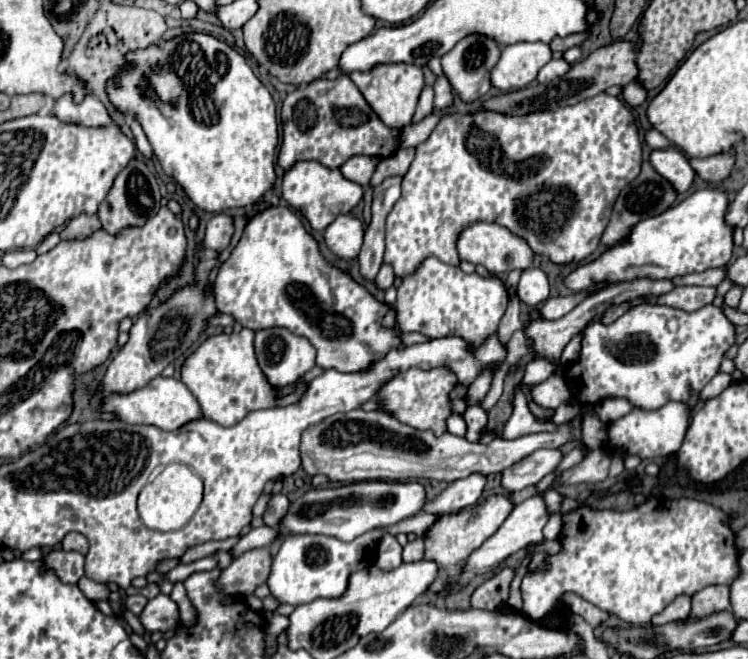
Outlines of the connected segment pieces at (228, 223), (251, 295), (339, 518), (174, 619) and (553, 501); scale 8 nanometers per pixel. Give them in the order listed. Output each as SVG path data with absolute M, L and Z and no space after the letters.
M218 213L206 223L206 237L204 237L204 247L222 253L234 235L234 219L230 215Z
M268 207L246 223L238 245L218 269L214 281L214 301L220 313L232 315L242 327L250 327L254 331L266 327L286 327L294 335L306 337L316 347L316 365L322 369L358 373L358 369L366 369L374 357L382 357L382 353L390 353L390 349L404 347L398 323L392 329L382 325L384 315L394 307L372 297L364 285L350 277L350 273L326 261L320 253L318 241L304 229L300 217L288 207Z
M360 481L330 489L318 487L310 489L290 505L290 511L280 523L280 537L284 537L284 533L324 533L334 535L342 541L352 541L370 529L388 527L420 513L424 503L426 487L418 481Z
M156 595L140 613L140 623L146 631L172 631L178 623L178 605L168 595Z
M548 489L546 493L544 493L544 501L546 501L546 505L548 505L548 511L550 513L556 513L556 511L560 511L560 501L562 501L562 497L560 497L560 493L556 491L556 489Z

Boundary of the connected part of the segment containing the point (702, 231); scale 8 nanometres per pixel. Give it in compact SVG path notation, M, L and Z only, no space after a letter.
M702 189L688 199L666 209L656 217L642 219L630 233L608 247L598 259L576 267L564 277L564 285L582 293L590 287L606 283L608 287L634 279L674 279L690 273L702 273L710 267L724 267L732 255L732 229L724 223L728 207L726 193L720 189Z

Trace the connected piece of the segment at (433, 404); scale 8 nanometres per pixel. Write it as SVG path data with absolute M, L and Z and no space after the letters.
M408 369L406 373L398 373L394 381L386 381L374 399L380 403L384 413L396 417L400 423L422 431L430 429L434 435L442 435L446 433L446 421L452 413L450 393L456 385L458 381L454 381L454 373L446 373L446 369Z

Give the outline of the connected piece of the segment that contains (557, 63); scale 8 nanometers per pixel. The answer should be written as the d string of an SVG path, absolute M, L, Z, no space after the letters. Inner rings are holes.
M552 59L552 61L548 61L548 63L540 69L536 81L538 81L538 83L550 83L552 79L562 77L568 69L570 69L570 65L568 65L564 59Z

